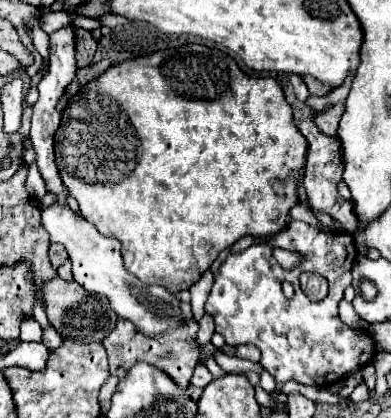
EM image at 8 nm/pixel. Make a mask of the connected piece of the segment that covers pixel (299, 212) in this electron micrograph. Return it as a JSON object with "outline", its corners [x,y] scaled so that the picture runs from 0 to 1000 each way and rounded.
{"outline":[[[783,488],[752,493],[752,502],[742,502],[742,517],[747,517],[747,526],[772,526],[772,531],[783,531],[783,536],[793,536],[793,541],[824,545],[824,531],[803,517],[803,507],[798,507]]]}

